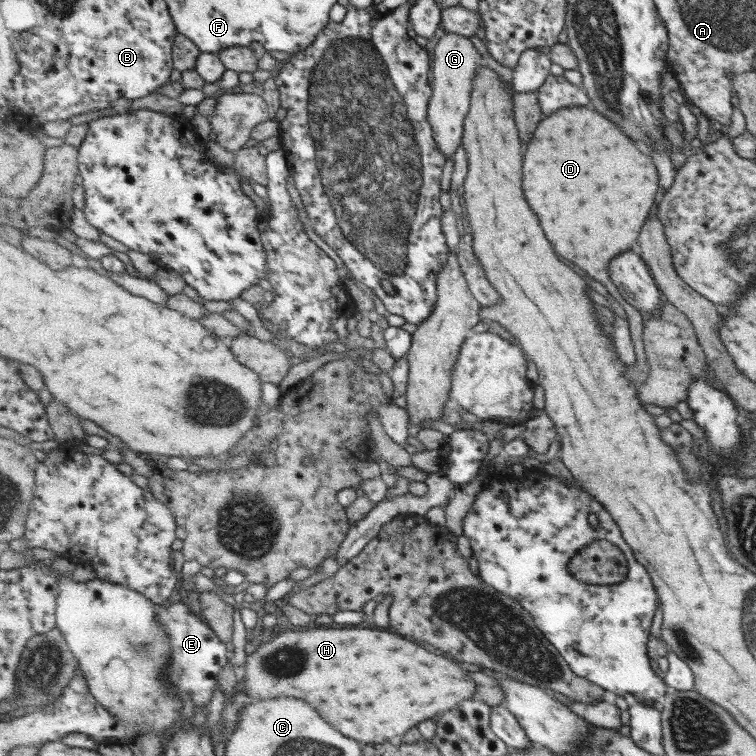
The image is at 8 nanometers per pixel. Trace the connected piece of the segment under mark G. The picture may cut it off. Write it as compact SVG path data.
M446 32L434 48L433 97L428 114L435 131L435 141L445 153L445 158L454 158L462 144L464 126L472 103L473 86L481 66L486 66L485 58L467 36Z

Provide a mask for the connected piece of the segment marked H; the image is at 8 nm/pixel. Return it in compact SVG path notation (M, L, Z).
M319 626L303 631L286 631L273 640L263 642L257 650L248 651L246 658L238 677L243 681L245 693L251 695L254 701L275 698L281 694L307 698L307 702L319 706L319 712L323 718L327 718L327 722L335 724L335 728L343 730L343 734L359 738L359 742L385 742L393 736L403 736L419 722L429 720L439 712L447 713L447 710L457 708L463 700L473 699L477 692L477 681L461 668L459 662L425 650L423 646L383 629Z

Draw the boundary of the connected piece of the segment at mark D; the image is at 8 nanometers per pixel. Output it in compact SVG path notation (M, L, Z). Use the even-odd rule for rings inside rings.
M581 106L575 108L563 108L545 118L535 132L535 138L531 140L527 148L525 158L525 184L523 190L527 194L527 202L531 202L531 208L539 214L543 228L547 230L547 238L551 238L551 244L555 250L566 260L576 265L589 277L605 287L607 293L613 297L623 308L630 340L633 345L636 363L625 367L625 377L639 388L643 387L650 379L651 366L647 358L643 343L644 316L633 306L627 303L613 283L610 277L611 260L623 252L633 248L633 242L639 240L639 234L646 226L649 212L653 210L653 204L657 200L660 186L660 172L651 154L643 154L637 148L627 134L619 130L611 120L603 118L603 114L595 110L587 110Z

